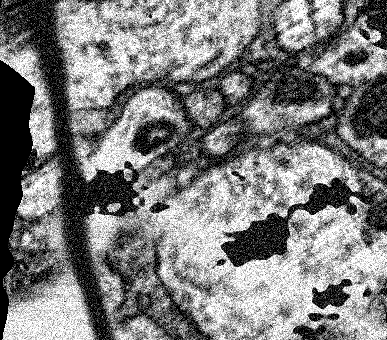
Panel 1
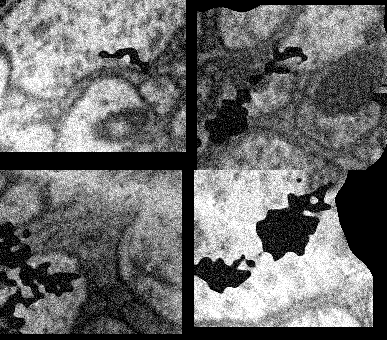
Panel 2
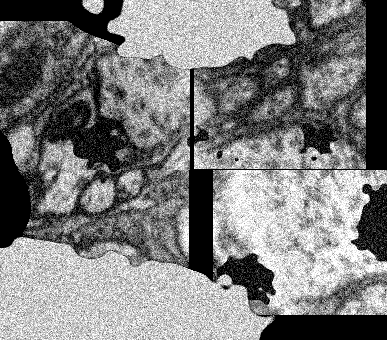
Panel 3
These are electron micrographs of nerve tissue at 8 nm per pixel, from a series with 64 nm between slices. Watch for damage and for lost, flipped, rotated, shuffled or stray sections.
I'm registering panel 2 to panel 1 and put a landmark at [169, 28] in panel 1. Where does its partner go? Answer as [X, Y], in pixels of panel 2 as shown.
[106, 18]

